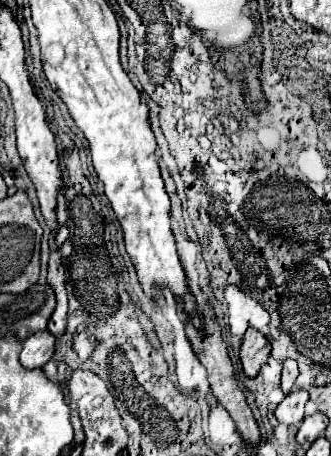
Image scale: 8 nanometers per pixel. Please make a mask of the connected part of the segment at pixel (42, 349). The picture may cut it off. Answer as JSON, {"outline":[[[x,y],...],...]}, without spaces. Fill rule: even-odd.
{"outline":[[[49,331],[33,333],[23,341],[21,365],[27,369],[43,367],[55,353],[55,337]]]}

